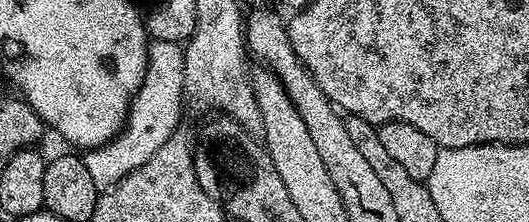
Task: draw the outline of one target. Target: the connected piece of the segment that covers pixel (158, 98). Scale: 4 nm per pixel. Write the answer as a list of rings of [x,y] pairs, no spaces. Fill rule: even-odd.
[[[157,42],[151,43],[149,50],[150,62],[146,69],[144,82],[130,102],[130,112],[126,116],[126,122],[123,124],[121,132],[112,141],[113,147],[122,148],[122,156],[126,159],[122,164],[121,171],[123,173],[144,166],[144,162],[148,158],[152,158],[152,154],[156,154],[156,150],[160,150],[160,146],[164,146],[164,142],[168,142],[168,138],[180,128],[178,119],[182,116],[184,92],[179,87],[179,65],[177,68],[174,64],[162,64],[163,45]]]

